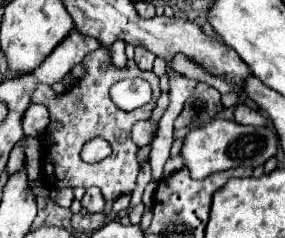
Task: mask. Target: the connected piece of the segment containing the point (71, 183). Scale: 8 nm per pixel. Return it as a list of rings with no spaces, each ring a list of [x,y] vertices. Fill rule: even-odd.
[[[96,49],[94,53],[88,53],[84,57],[84,67],[86,67],[86,77],[82,77],[70,91],[62,93],[62,95],[54,95],[54,91],[46,85],[38,85],[36,91],[32,93],[32,103],[44,103],[50,111],[50,119],[60,119],[64,123],[62,131],[50,131],[50,137],[54,141],[54,145],[44,151],[44,181],[50,187],[98,187],[104,195],[104,199],[114,201],[120,195],[132,195],[132,191],[136,189],[136,177],[140,173],[140,163],[136,159],[136,151],[138,147],[132,143],[130,139],[130,129],[136,121],[140,119],[148,119],[152,107],[156,105],[156,99],[160,95],[160,79],[150,73],[150,71],[140,71],[132,61],[128,61],[128,67],[124,71],[116,69],[110,61],[108,61],[108,51],[106,49]],[[126,77],[142,77],[152,85],[152,101],[134,109],[134,111],[124,111],[120,107],[116,107],[116,103],[110,97],[110,87]],[[94,137],[102,137],[110,143],[112,153],[94,163],[88,165],[82,161],[80,151],[82,147],[94,139]]]

